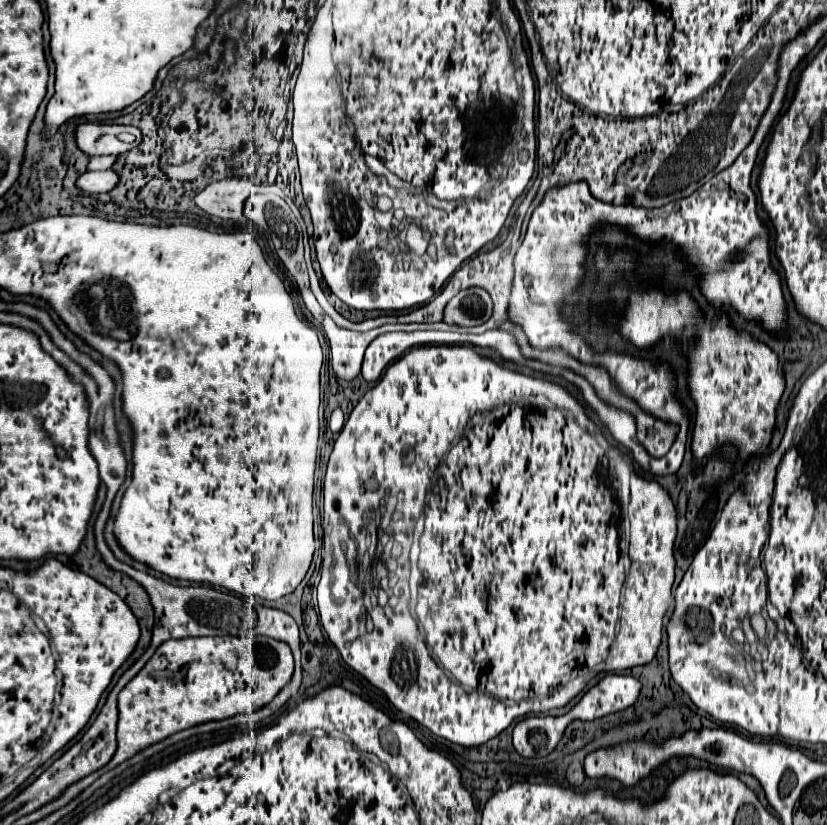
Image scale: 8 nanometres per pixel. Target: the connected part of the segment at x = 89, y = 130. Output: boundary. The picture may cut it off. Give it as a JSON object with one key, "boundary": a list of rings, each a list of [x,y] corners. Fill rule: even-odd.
{"boundary":[[[85,123],[77,127],[77,145],[89,157],[93,155],[121,155],[141,143],[141,131],[127,125],[99,125]]]}

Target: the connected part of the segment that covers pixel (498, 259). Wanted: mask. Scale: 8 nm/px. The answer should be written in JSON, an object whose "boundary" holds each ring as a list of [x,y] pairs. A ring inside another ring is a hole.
{"boundary":[[[515,221],[513,225],[511,225],[511,233],[509,233],[509,237],[507,237],[507,241],[503,243],[503,245],[499,245],[497,249],[493,249],[493,251],[489,251],[489,253],[483,253],[483,255],[479,255],[479,257],[473,257],[473,259],[469,259],[469,261],[465,261],[463,263],[463,267],[451,277],[451,281],[449,281],[449,291],[455,291],[455,289],[467,289],[467,287],[473,287],[473,285],[479,285],[479,287],[483,287],[483,289],[487,289],[489,293],[491,293],[491,297],[493,297],[493,301],[495,301],[495,315],[485,323],[485,325],[481,325],[481,327],[477,327],[477,333],[483,333],[483,331],[487,331],[487,329],[507,329],[509,333],[513,333],[515,337],[523,337],[525,333],[523,333],[523,329],[519,327],[519,325],[511,325],[509,323],[509,293],[511,293],[511,281],[513,281],[513,257],[515,257],[515,251],[517,251],[517,247],[519,247],[519,223]]]}

